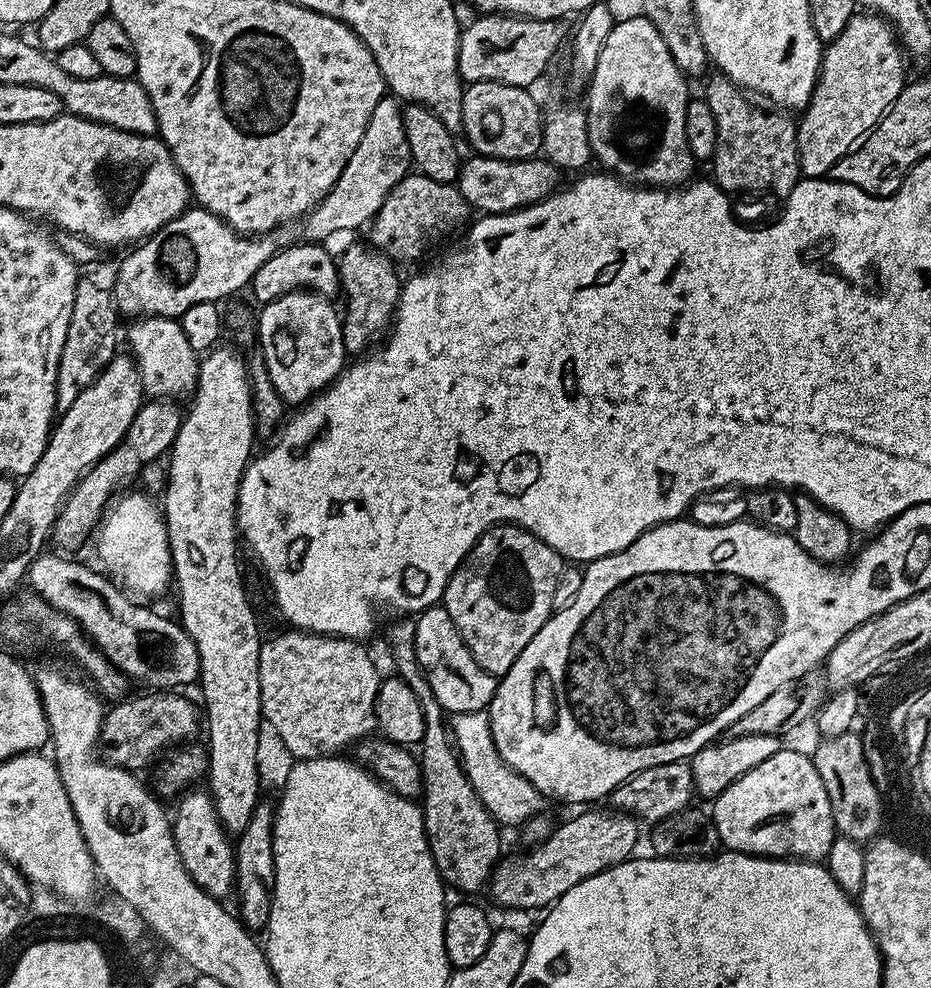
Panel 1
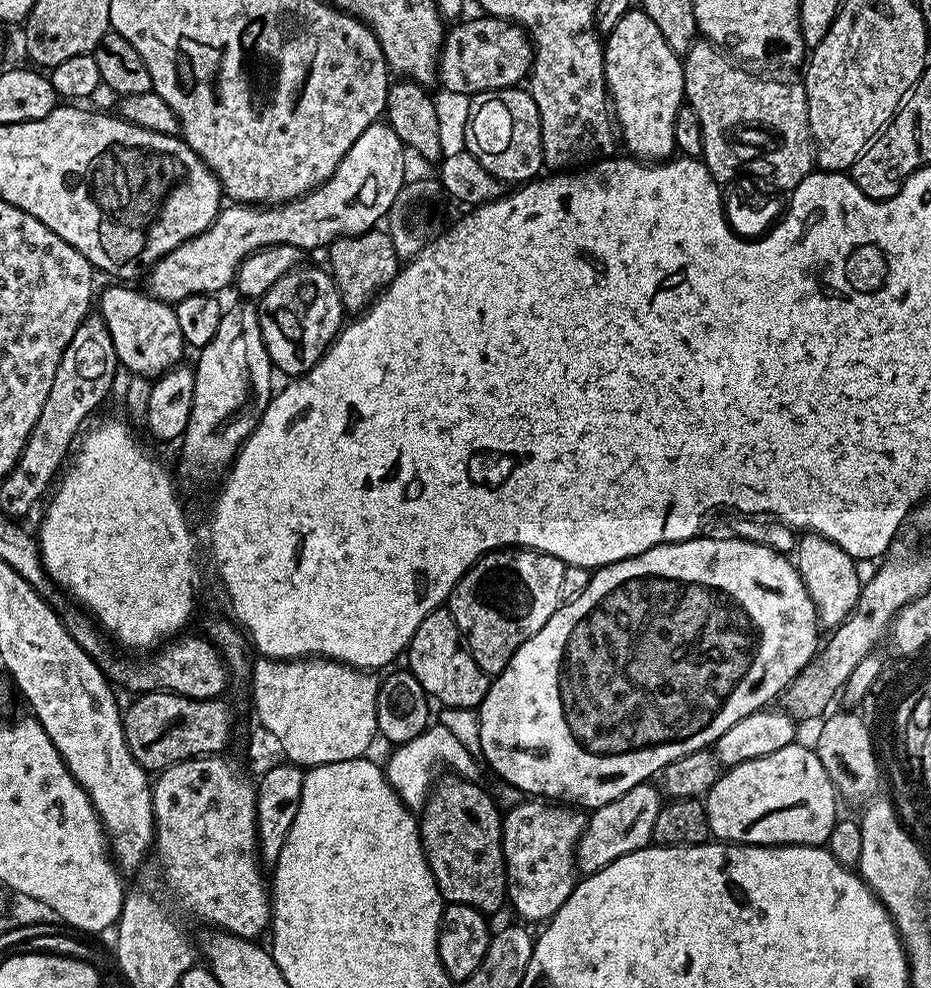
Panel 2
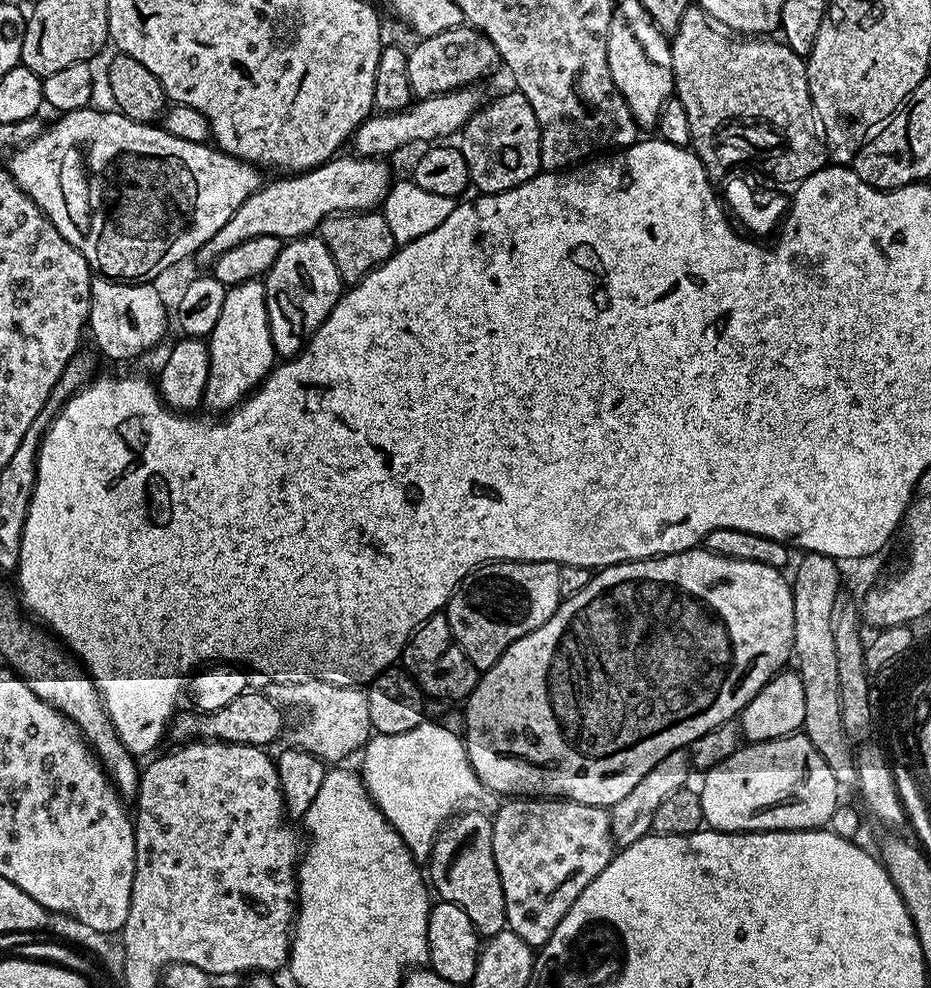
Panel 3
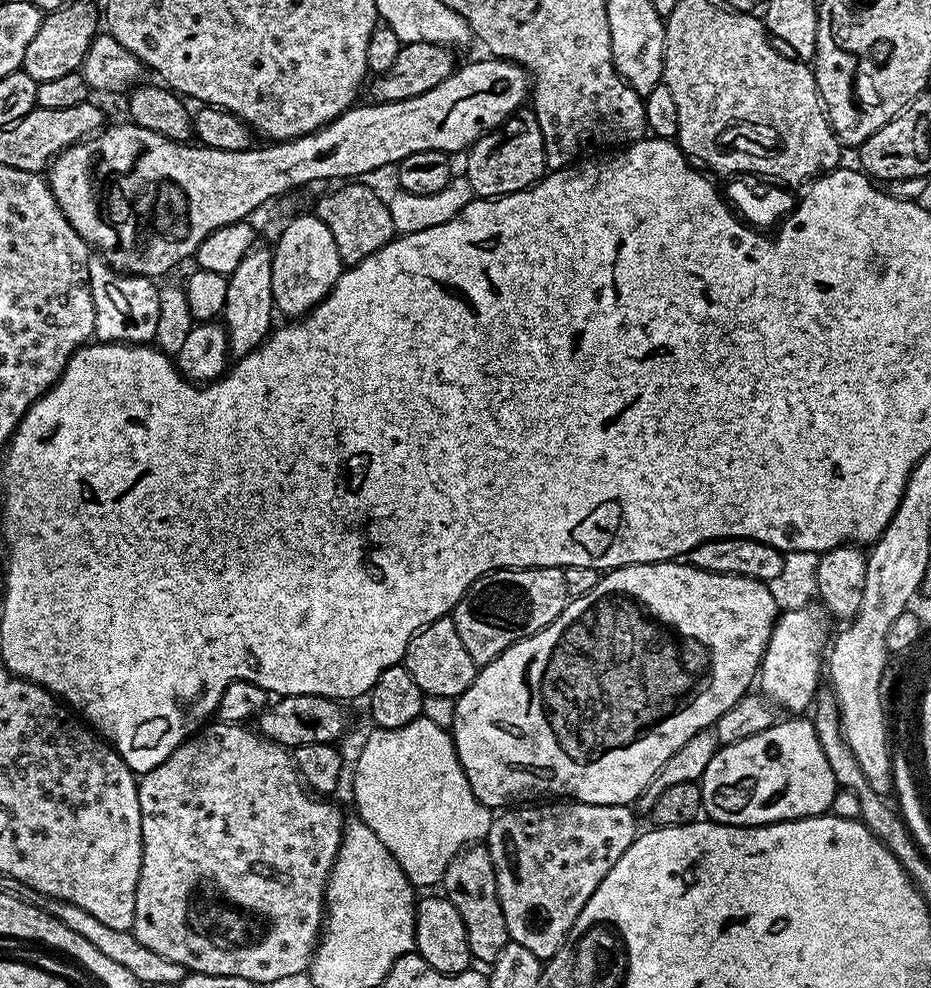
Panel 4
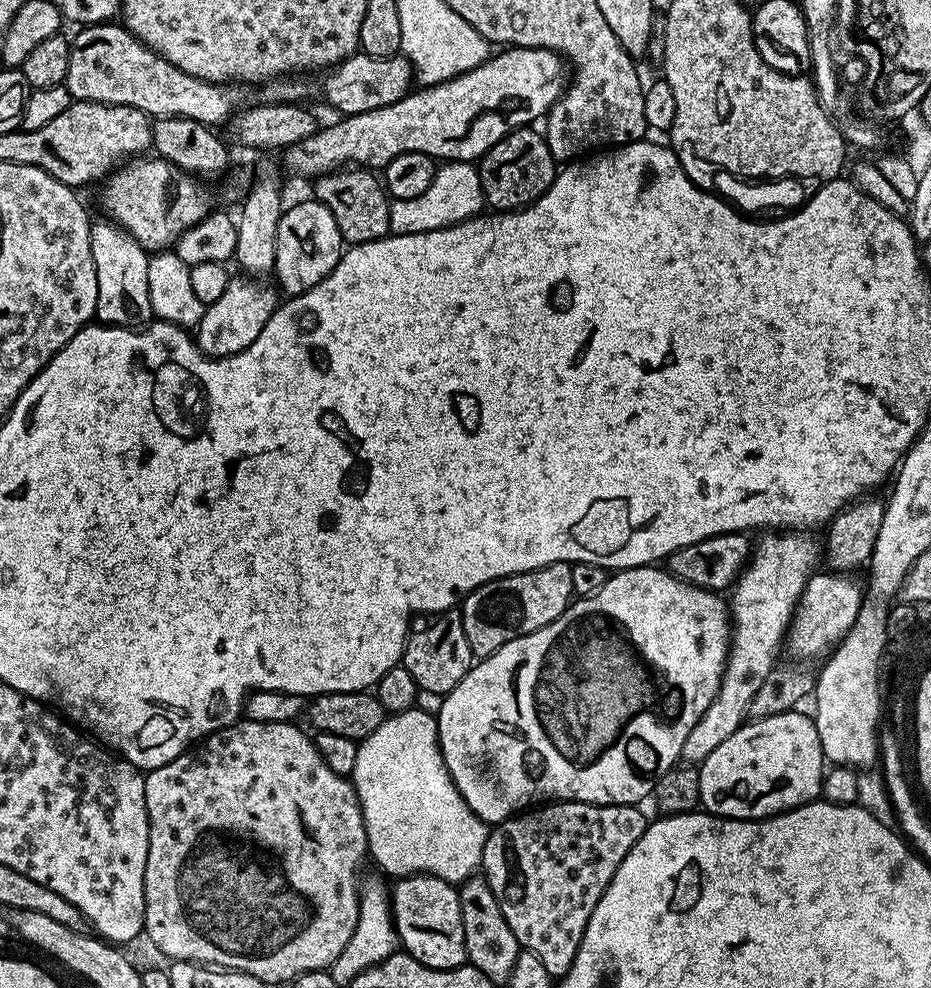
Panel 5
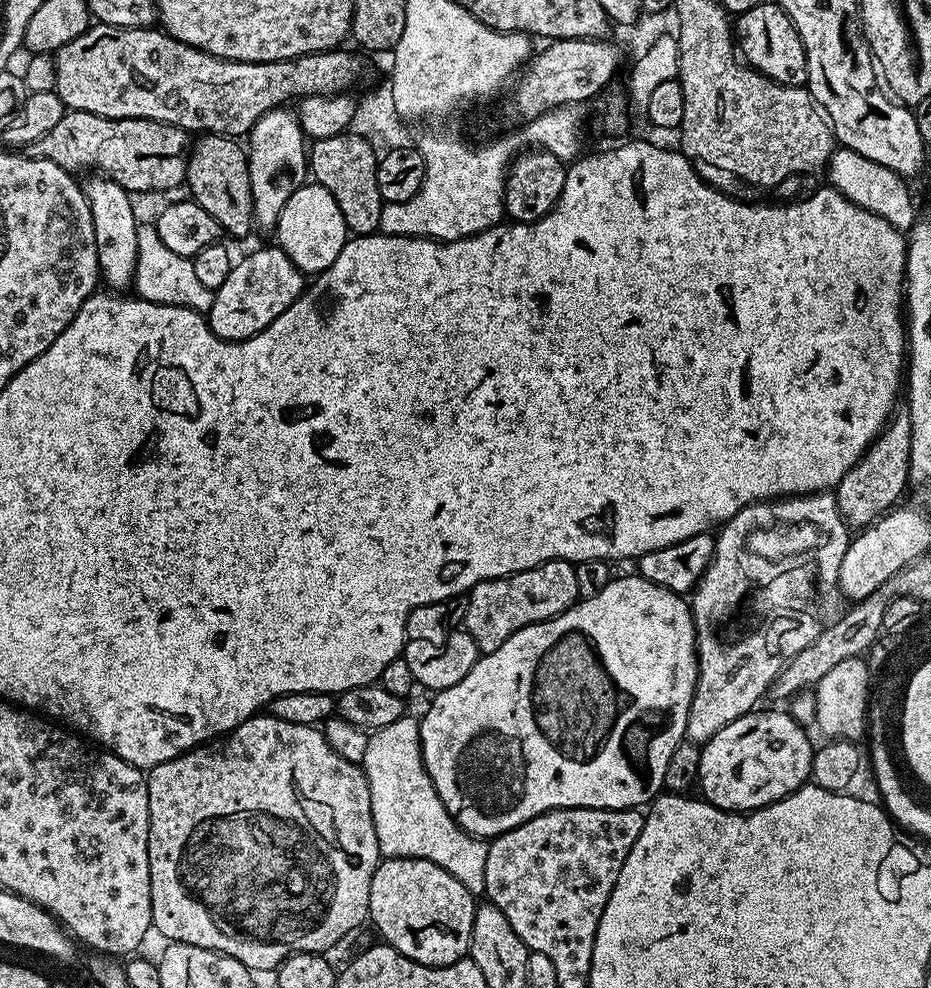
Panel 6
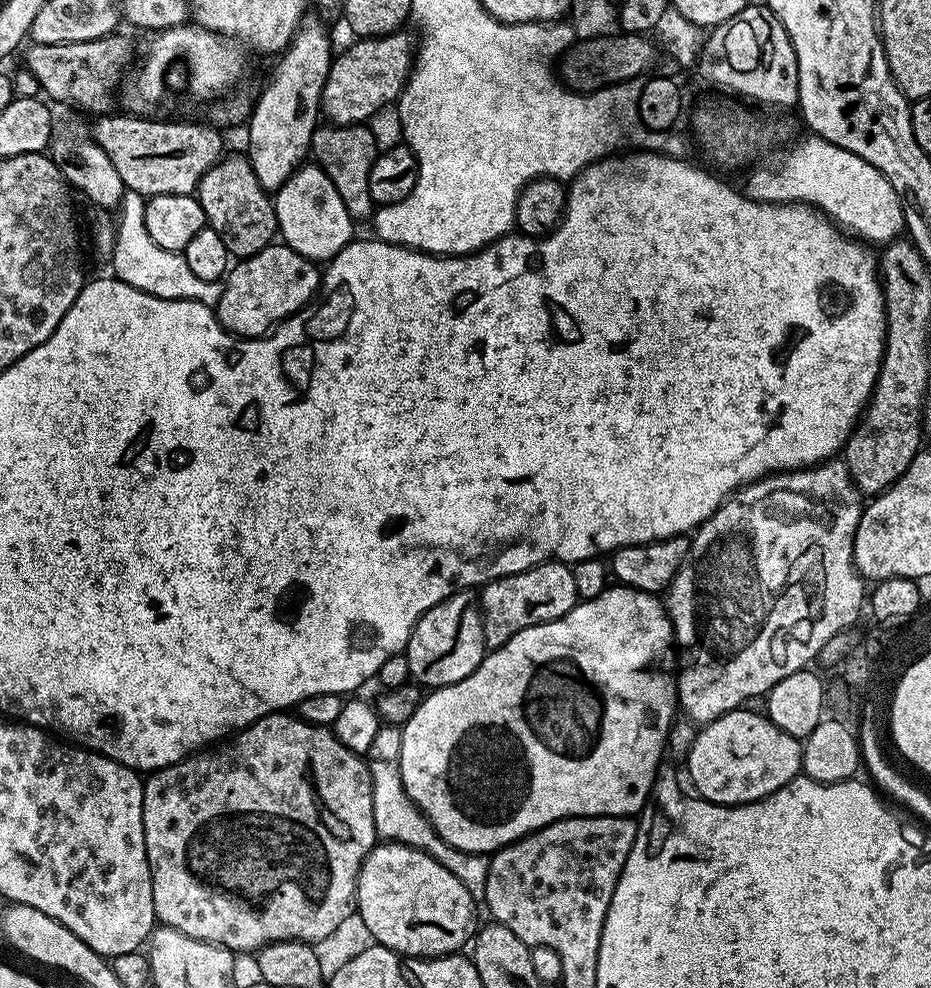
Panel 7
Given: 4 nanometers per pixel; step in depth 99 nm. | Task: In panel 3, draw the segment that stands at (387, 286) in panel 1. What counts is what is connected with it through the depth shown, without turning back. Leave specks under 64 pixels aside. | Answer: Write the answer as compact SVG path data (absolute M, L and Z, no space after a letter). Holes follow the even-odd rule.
M380 210L341 212L327 216L320 224L318 235L330 250L330 258L334 258L334 266L341 281L348 286L357 284L378 265L385 264L398 247L394 234L390 234L390 226L386 223L384 213Z

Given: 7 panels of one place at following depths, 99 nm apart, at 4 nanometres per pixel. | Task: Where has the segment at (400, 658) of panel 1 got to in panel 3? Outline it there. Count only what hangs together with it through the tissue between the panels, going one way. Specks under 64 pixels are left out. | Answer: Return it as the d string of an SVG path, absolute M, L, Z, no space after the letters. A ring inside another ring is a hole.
M464 810L453 816L436 835L432 852L426 861L426 876L435 895L437 892L440 900L462 906L481 938L503 932L508 926L502 878L494 862L492 816L484 812L487 811Z

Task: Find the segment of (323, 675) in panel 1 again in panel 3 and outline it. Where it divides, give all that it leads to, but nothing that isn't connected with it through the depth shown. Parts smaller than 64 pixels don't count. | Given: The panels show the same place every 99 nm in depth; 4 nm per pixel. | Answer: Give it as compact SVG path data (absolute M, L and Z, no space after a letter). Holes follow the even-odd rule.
M304 680L301 683L290 685L286 682L274 682L267 689L267 696L285 711L294 712L298 718L290 718L286 738L293 747L306 750L326 764L338 764L347 760L354 752L359 753L372 736L372 723L369 720L368 693L359 687L334 687L321 680Z

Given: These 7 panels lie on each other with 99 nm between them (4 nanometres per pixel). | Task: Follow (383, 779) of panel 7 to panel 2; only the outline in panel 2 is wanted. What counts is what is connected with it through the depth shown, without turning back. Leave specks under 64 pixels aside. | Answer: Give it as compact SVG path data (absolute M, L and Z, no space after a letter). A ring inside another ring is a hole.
M438 722L425 728L422 734L418 734L418 738L395 745L391 751L392 757L389 758L388 764L386 763L386 775L398 798L410 810L423 809L439 764L445 764L448 767L445 769L451 770L457 776L472 778L477 775L475 773L477 757L470 750L466 750L466 746L462 746L462 742L458 742L458 738L454 738L454 734L446 730L446 726Z

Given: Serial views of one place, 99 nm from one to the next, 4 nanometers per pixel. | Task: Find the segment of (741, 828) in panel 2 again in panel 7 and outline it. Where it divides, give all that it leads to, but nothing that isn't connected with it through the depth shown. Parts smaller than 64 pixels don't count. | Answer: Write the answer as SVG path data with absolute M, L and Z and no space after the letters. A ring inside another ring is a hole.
M741 706L734 712L722 714L714 722L703 725L697 731L690 754L686 758L688 776L692 779L695 795L702 800L709 800L715 804L749 804L755 800L766 798L774 794L786 782L795 776L801 775L802 754L804 753L801 741L797 737L786 734L774 722L770 722L767 715L756 712L747 712L747 707Z

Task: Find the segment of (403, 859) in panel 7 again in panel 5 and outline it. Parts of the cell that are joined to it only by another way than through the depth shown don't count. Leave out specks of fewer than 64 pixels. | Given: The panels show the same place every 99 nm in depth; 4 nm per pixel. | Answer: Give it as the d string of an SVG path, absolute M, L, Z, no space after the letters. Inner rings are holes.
M406 876L391 885L390 903L392 920L396 923L396 939L408 955L431 968L458 968L467 961L457 885L447 884L437 876Z

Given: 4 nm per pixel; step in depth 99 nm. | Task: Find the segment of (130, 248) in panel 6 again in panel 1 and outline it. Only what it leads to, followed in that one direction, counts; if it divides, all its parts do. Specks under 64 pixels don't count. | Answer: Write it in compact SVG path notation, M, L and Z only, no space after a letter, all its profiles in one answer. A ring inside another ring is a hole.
M145 316L128 328L130 355L140 375L143 391L152 398L191 397L196 391L196 379L200 373L201 357L190 346L179 319L170 316Z

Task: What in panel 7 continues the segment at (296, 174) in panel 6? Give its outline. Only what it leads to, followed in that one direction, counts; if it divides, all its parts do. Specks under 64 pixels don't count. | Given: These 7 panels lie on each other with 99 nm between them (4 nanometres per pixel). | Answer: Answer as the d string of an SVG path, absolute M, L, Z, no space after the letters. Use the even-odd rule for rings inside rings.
M312 19L301 20L288 47L279 53L277 60L280 61L276 64L272 81L261 90L260 97L250 108L246 155L254 166L254 174L258 174L258 182L262 182L269 194L275 193L275 188L276 191L283 189L296 169L309 159L312 135L322 116L320 95L334 51L323 22Z

